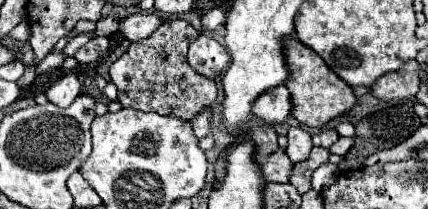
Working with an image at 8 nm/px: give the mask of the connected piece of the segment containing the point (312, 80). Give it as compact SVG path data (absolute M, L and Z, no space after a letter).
M297 38L289 40L285 46L285 54L289 60L289 70L293 72L293 80L287 84L291 96L293 96L293 118L297 118L301 124L309 128L323 128L329 120L345 114L353 106L357 106L357 98L353 94L353 88L345 84L325 62L323 58L301 44Z

